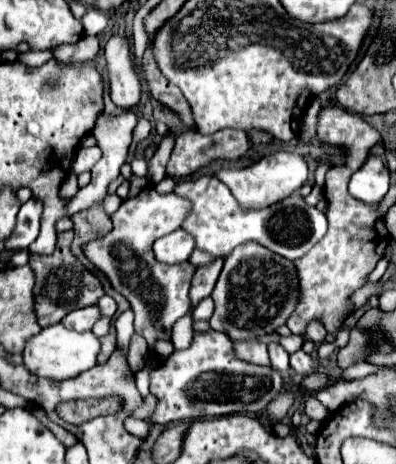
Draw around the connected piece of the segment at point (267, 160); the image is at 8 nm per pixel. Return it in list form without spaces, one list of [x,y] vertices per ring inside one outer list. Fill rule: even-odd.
[[[278,150],[274,154],[264,156],[262,160],[254,162],[248,168],[222,168],[216,172],[216,178],[222,180],[234,198],[246,206],[246,208],[266,208],[274,202],[280,202],[282,198],[290,196],[292,192],[298,192],[302,184],[308,180],[308,162],[302,154],[298,152],[286,152]]]

